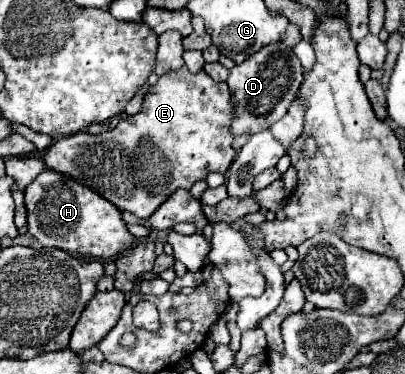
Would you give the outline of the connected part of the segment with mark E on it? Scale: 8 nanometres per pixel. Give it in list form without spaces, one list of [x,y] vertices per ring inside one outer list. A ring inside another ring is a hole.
[[[180,67],[178,71],[162,75],[158,83],[150,87],[142,109],[136,115],[126,117],[112,131],[100,135],[74,133],[70,135],[70,139],[58,139],[48,147],[44,163],[48,169],[66,173],[84,183],[86,187],[114,203],[120,211],[130,211],[140,219],[148,219],[176,189],[190,189],[196,181],[206,179],[210,171],[228,171],[234,159],[232,135],[228,131],[230,117],[232,103],[228,85],[216,83],[204,71],[190,73],[186,67]]]

